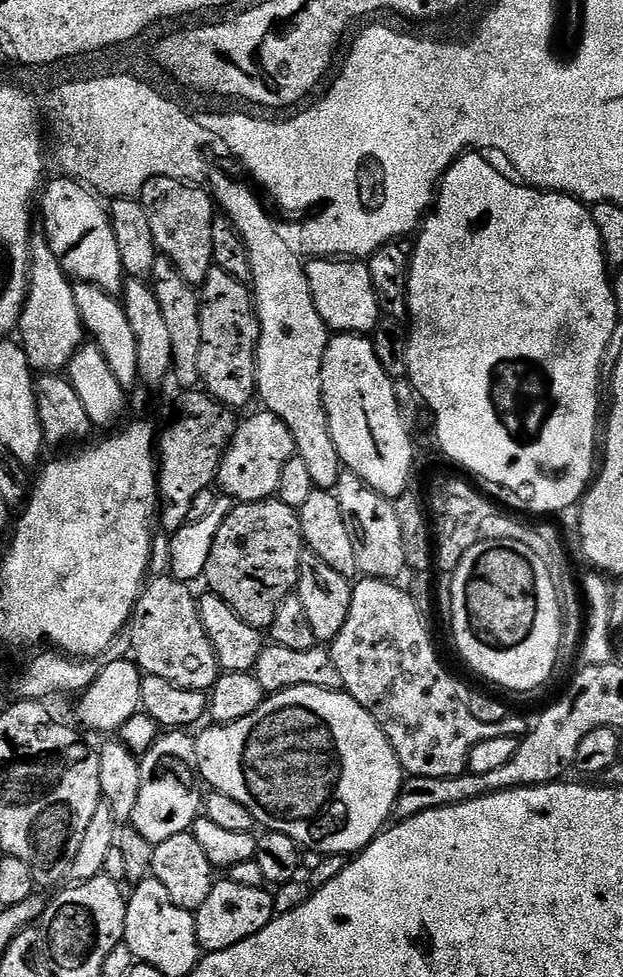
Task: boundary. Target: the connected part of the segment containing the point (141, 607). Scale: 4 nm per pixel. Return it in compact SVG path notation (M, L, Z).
M164 574L157 580L149 579L145 583L139 598L136 600L136 609L132 611L132 619L126 629L126 637L132 643L131 655L136 665L145 676L166 678L166 682L174 682L174 686L182 686L186 690L208 692L216 680L222 675L220 663L214 654L214 646L210 646L210 638L206 638L206 630L202 630L200 605L197 597L187 583L175 580L170 574Z

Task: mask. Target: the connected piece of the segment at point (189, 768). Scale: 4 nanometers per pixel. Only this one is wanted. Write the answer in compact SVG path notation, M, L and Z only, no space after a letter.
M168 730L157 735L140 761L142 786L130 827L152 845L174 838L174 834L189 831L202 812L202 781L198 770L196 736L184 730Z

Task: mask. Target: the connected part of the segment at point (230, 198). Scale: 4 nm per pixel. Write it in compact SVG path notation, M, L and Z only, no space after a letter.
M212 166L207 169L206 184L215 201L215 207L223 216L230 218L234 230L240 235L250 254L252 267L250 287L256 302L256 316L260 319L260 337L256 343L256 394L259 403L264 403L261 405L267 411L273 412L290 430L296 443L296 455L302 458L302 462L306 462L306 471L312 479L313 489L335 489L342 465L338 446L334 446L334 438L330 438L328 415L322 398L322 358L326 354L330 330L322 322L314 306L314 298L310 294L310 282L304 273L305 265L296 249L289 244L282 228L280 232L279 226L268 217L268 212L264 209L265 201L263 199L260 201L256 197L257 189L251 183L243 184L238 177Z

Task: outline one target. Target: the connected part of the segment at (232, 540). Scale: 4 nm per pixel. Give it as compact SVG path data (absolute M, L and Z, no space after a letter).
M269 498L249 504L240 502L222 522L214 538L214 546L210 546L210 558L204 567L202 580L203 583L208 583L207 591L222 598L222 602L226 602L226 606L230 606L230 610L234 610L234 614L242 618L242 622L267 630L274 622L274 610L278 610L278 602L293 595L298 582L300 557L305 551L297 509L286 506L279 498Z

